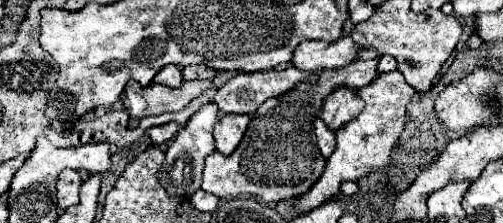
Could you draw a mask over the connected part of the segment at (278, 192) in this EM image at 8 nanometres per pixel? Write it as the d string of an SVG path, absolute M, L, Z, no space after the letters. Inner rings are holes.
M378 58L366 62L356 60L336 70L322 70L316 86L298 84L294 90L266 100L252 116L250 126L232 156L224 158L220 152L214 152L206 158L202 190L220 198L258 196L264 202L280 202L306 194L318 182L326 166L326 158L318 152L316 140L310 140L314 134L306 132L316 118L316 108L320 108L322 100L340 84L350 88L370 84L376 78L376 64Z

